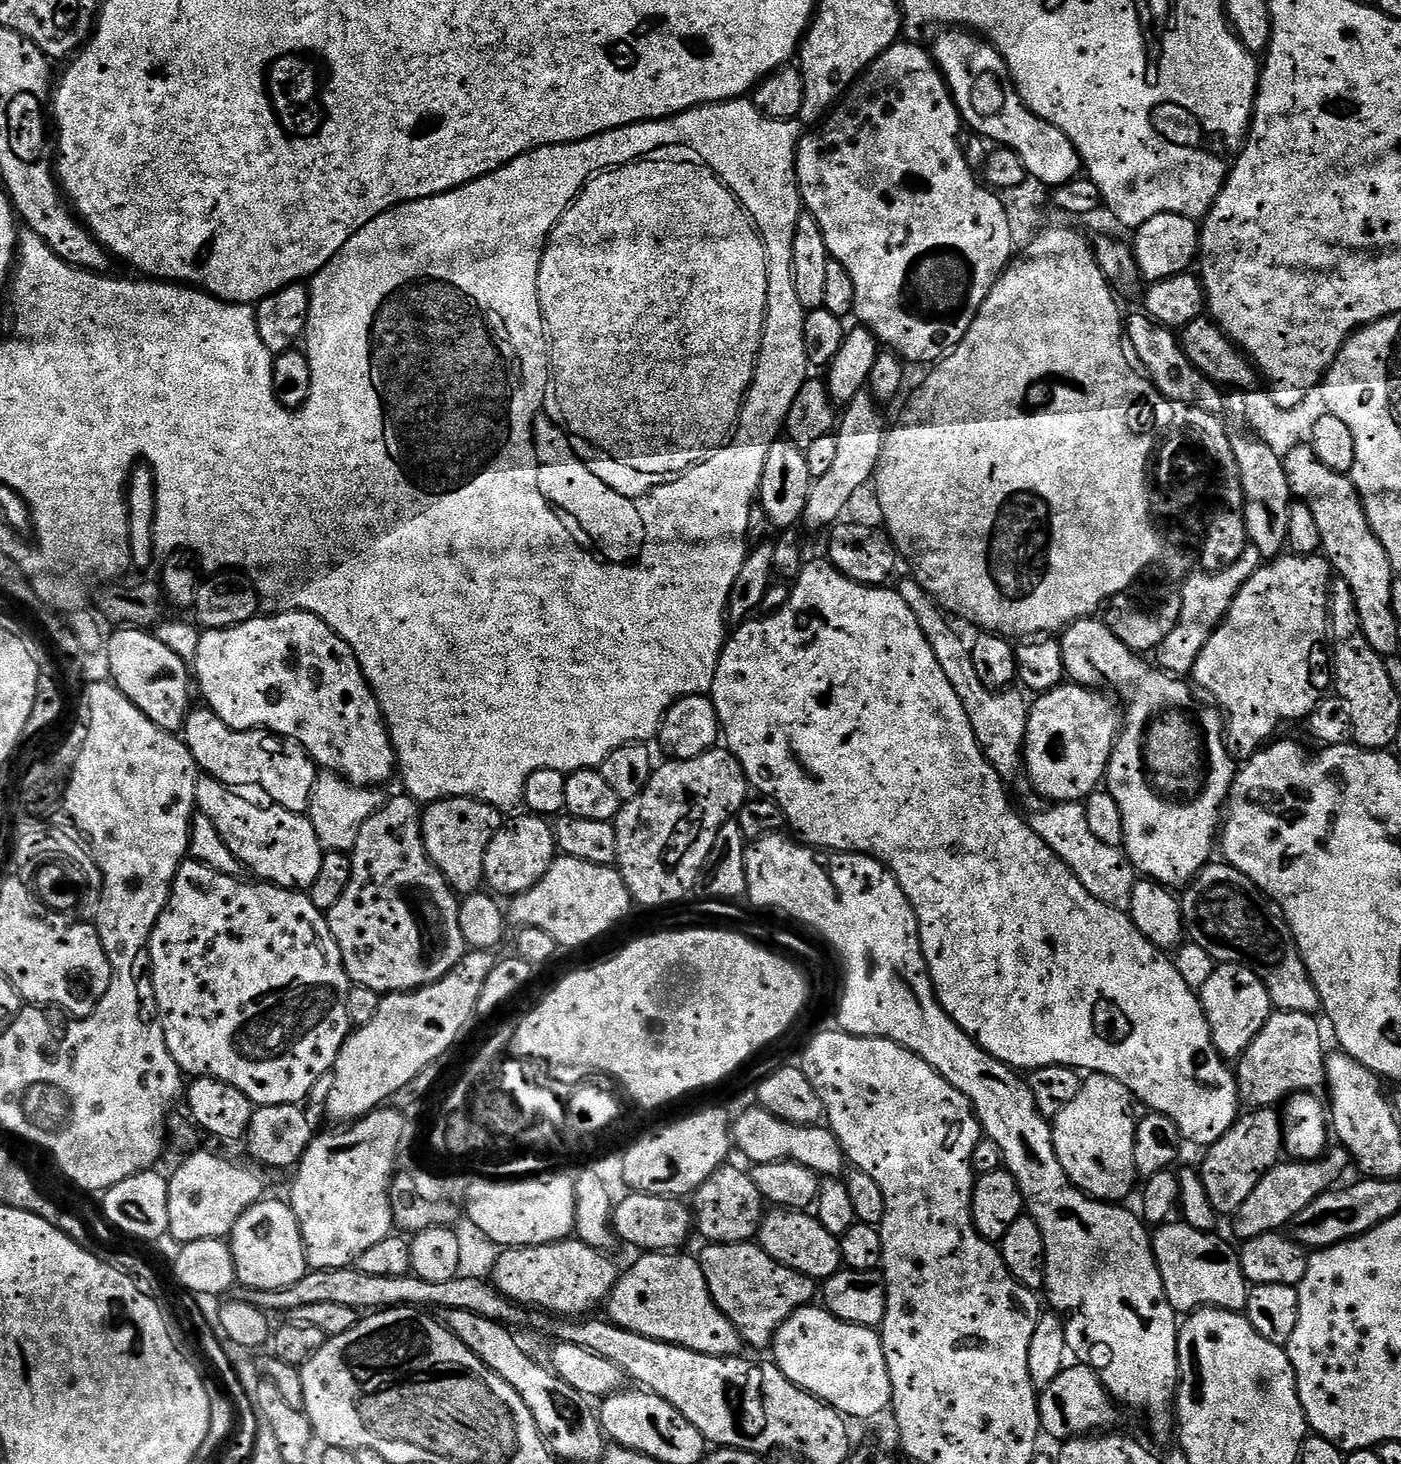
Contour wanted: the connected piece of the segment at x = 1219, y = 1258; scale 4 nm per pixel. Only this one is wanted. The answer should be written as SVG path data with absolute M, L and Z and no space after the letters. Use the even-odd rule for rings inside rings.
M1165 1222L1155 1229L1152 1236L1152 1253L1158 1274L1162 1274L1166 1298L1176 1313L1191 1314L1200 1308L1225 1308L1231 1312L1243 1313L1247 1309L1250 1285L1240 1265L1239 1251L1235 1247L1232 1249L1220 1234L1194 1230L1194 1226L1183 1222Z

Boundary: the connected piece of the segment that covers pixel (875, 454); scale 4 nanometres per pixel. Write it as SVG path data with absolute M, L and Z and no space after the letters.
M865 390L858 393L849 404L843 405L842 415L838 420L838 454L832 467L821 480L813 483L810 498L806 502L803 527L819 533L828 530L843 517L846 502L850 502L858 486L869 483L876 475L878 458L884 449L884 416L880 413L881 405L872 397L871 391Z

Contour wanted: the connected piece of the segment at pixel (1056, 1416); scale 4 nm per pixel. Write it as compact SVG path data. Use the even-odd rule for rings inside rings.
M1079 1362L1065 1367L1064 1371L1050 1382L1050 1386L1039 1389L1040 1427L1045 1437L1053 1436L1056 1442L1067 1442L1097 1430L1112 1430L1116 1424L1117 1405L1100 1377L1086 1364Z

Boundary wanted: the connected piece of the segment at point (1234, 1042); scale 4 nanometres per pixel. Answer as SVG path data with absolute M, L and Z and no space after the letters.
M1221 964L1214 968L1206 984L1198 989L1198 995L1206 1022L1210 1022L1214 1046L1225 1061L1239 1061L1273 1014L1268 988L1250 969L1237 964Z

